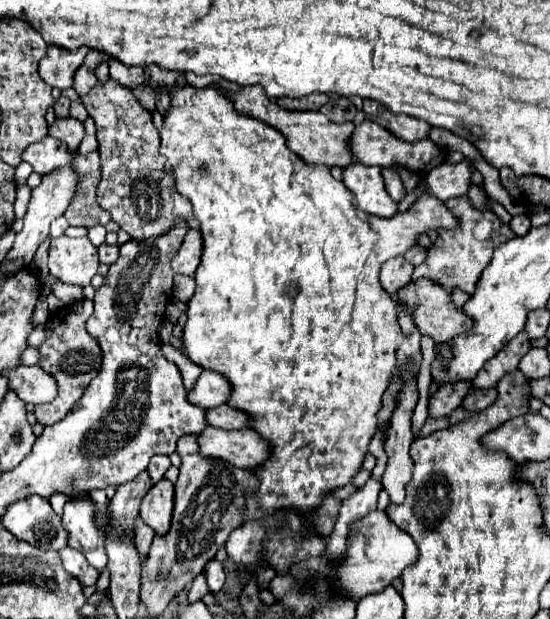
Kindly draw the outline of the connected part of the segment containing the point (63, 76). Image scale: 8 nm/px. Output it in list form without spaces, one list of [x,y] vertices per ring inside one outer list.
[[[48,47],[46,57],[40,61],[40,77],[60,91],[72,87],[72,77],[82,65],[88,49],[80,47],[78,51],[66,51],[64,47]]]

